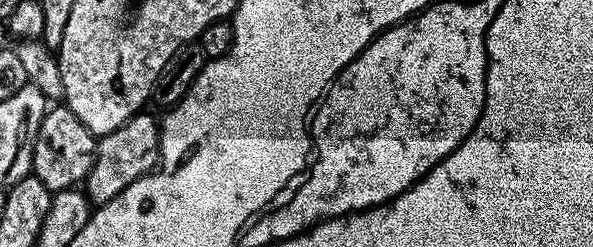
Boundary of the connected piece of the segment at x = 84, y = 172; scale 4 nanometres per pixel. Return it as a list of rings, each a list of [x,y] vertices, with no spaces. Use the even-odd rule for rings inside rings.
[[[48,107],[37,130],[31,171],[34,176],[41,178],[41,182],[45,182],[45,186],[53,194],[74,189],[87,179],[95,161],[96,143],[95,135],[85,126],[85,122],[81,122],[81,118],[77,118],[77,114],[73,114],[71,108]]]

